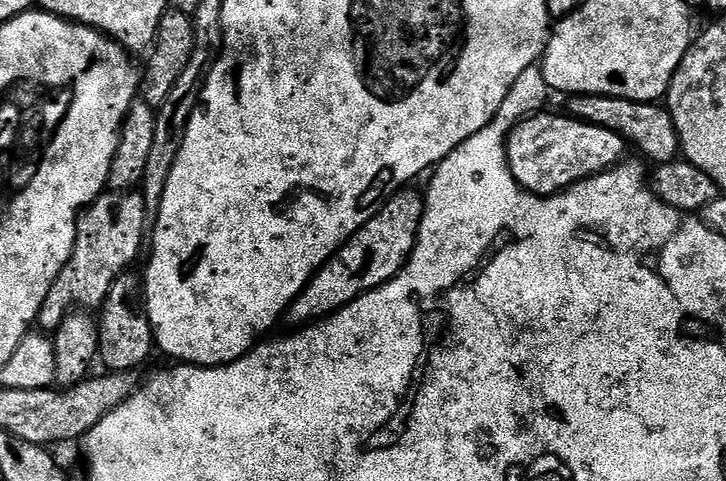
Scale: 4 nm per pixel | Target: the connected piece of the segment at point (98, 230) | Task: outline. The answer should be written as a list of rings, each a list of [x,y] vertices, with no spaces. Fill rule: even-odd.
[[[108,190],[88,205],[76,222],[76,245],[72,256],[66,266],[62,266],[62,274],[54,278],[54,286],[50,286],[50,294],[46,294],[46,302],[42,302],[39,323],[44,323],[49,330],[55,330],[73,310],[99,309],[110,294],[114,282],[133,267],[132,263],[135,262],[140,247],[143,244],[145,247],[149,228],[148,205],[144,203],[144,197],[139,191]]]

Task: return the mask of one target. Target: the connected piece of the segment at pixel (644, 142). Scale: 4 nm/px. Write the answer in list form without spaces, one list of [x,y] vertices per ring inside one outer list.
[[[573,95],[566,108],[567,115],[593,124],[606,130],[614,130],[629,145],[632,144],[641,152],[641,157],[649,156],[653,165],[669,164],[681,155],[680,134],[674,124],[674,118],[668,113],[663,103],[638,102],[617,96],[581,96]]]

